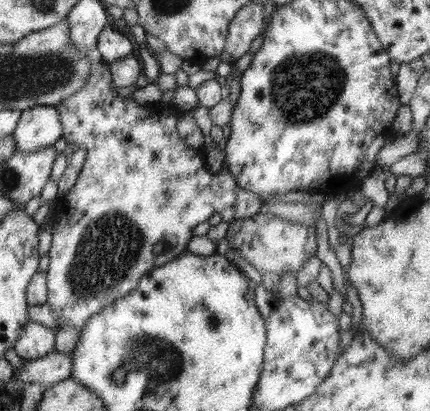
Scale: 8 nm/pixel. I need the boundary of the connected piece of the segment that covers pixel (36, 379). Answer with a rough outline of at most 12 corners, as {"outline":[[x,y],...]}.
{"outline":[[54,350],[16,368],[18,380],[50,387],[70,378],[72,353]]}

